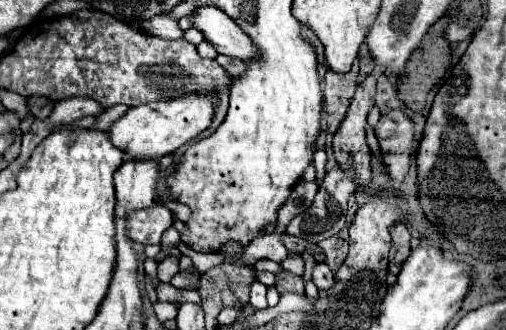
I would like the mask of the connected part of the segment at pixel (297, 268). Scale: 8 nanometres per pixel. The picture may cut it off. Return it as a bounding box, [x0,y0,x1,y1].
[280,254,304,276]

